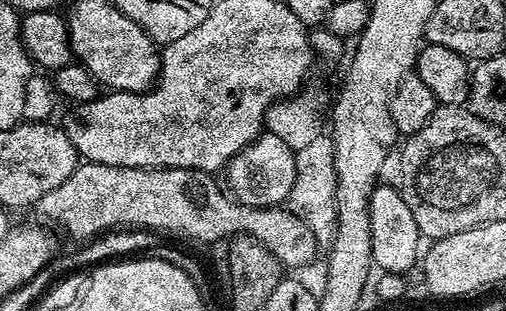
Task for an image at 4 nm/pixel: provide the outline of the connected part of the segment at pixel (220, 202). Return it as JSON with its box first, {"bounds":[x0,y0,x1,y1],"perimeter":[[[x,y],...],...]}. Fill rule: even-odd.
{"bounds":[35,162,319,269],"perimeter":[[[82,162],[73,170],[71,177],[63,181],[63,185],[51,189],[51,193],[47,193],[37,202],[35,212],[37,211],[38,217],[36,218],[42,224],[52,225],[54,228],[62,227],[71,238],[81,239],[77,241],[92,240],[110,229],[147,229],[152,225],[159,225],[159,227],[170,228],[172,235],[180,232],[188,239],[199,237],[202,241],[212,240],[213,237],[223,240],[227,234],[251,234],[271,249],[273,256],[285,269],[305,267],[316,257],[319,244],[315,233],[311,233],[311,229],[307,229],[307,225],[299,221],[299,217],[295,217],[284,206],[248,207],[243,202],[235,205],[226,195],[226,188],[222,184],[220,187],[213,179],[216,178],[208,171],[197,171],[191,175],[187,173],[187,169],[178,167],[167,167],[167,173],[153,173],[153,167],[116,167]],[[191,189],[205,189],[205,201],[201,205],[191,201]]]}

